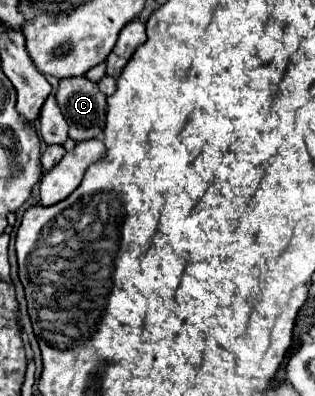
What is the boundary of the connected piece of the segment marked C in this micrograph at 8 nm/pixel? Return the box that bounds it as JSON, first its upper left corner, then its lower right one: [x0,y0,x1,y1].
[57,77,105,141]

